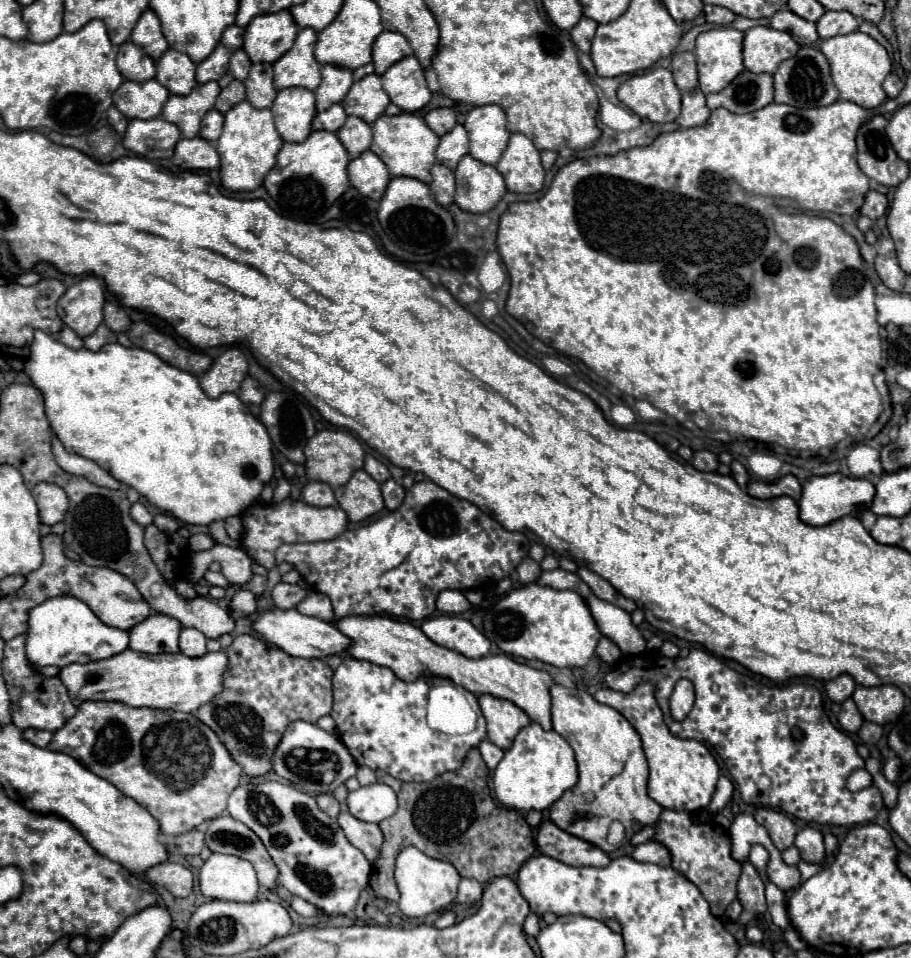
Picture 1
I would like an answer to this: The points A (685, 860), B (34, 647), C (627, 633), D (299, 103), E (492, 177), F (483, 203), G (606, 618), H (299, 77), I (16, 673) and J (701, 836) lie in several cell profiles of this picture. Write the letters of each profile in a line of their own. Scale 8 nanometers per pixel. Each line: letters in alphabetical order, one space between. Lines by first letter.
A J
B
C G
D
E F
H
I

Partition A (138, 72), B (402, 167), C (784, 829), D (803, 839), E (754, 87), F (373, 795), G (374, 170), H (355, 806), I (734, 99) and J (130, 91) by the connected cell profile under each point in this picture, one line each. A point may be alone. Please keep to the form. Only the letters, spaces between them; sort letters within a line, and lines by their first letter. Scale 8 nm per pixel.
A
B
C
D
E I
F H
G
J

